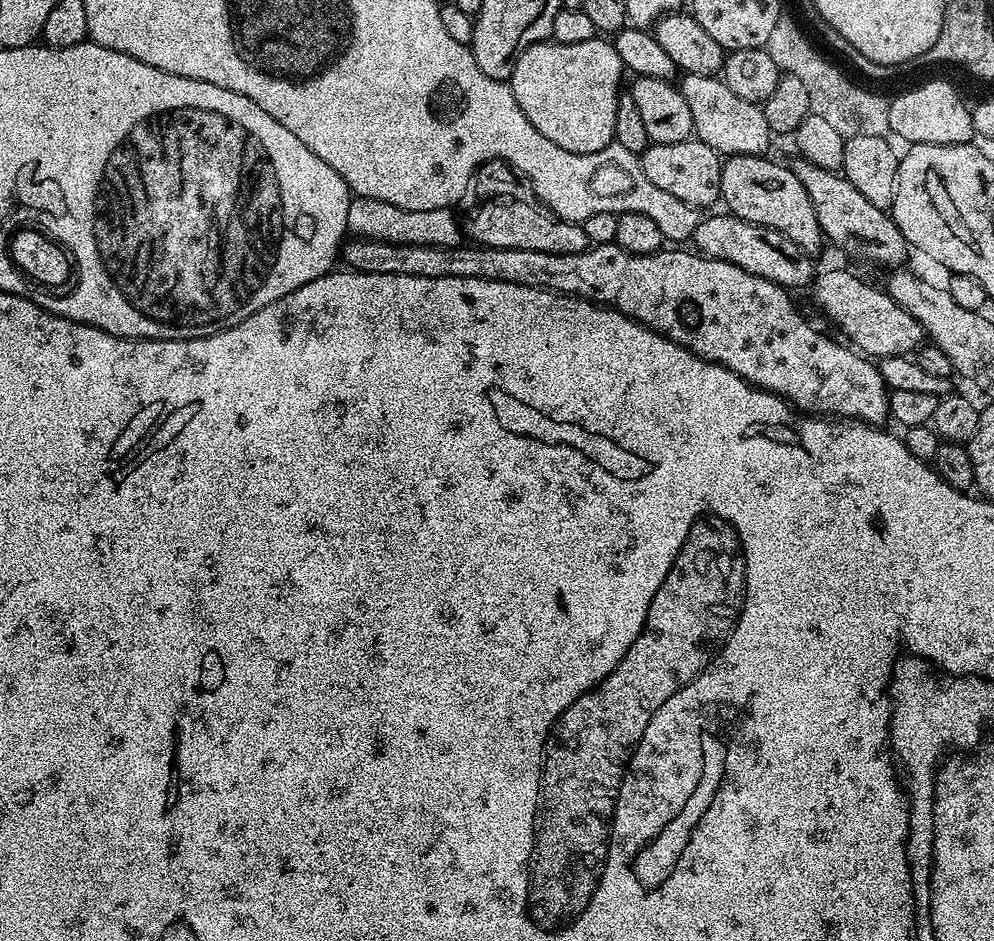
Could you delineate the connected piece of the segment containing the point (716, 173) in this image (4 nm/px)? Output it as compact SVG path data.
M689 138L682 142L670 142L669 144L649 143L647 150L639 153L639 157L646 178L650 178L654 186L666 190L666 194L674 194L674 198L698 210L705 210L704 208L720 200L722 156L701 140Z

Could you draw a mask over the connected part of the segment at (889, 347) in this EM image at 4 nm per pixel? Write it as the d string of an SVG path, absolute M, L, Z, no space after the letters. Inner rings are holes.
M844 268L821 271L812 281L810 292L817 306L828 315L829 322L845 336L841 337L855 351L869 358L908 356L925 343L923 327L894 298L888 296L883 287L875 288Z

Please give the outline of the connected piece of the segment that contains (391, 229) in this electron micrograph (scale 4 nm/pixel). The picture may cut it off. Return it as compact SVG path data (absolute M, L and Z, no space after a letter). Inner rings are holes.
M355 195L347 215L348 232L357 239L390 242L404 245L436 245L443 248L457 247L462 240L462 228L451 209L404 210L390 202Z

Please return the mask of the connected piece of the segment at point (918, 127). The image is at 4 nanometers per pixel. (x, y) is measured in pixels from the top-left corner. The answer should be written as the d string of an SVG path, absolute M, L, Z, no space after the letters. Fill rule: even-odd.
M928 80L901 96L893 95L889 106L889 126L893 133L914 144L971 144L974 140L972 108L964 105L960 92L944 80Z

